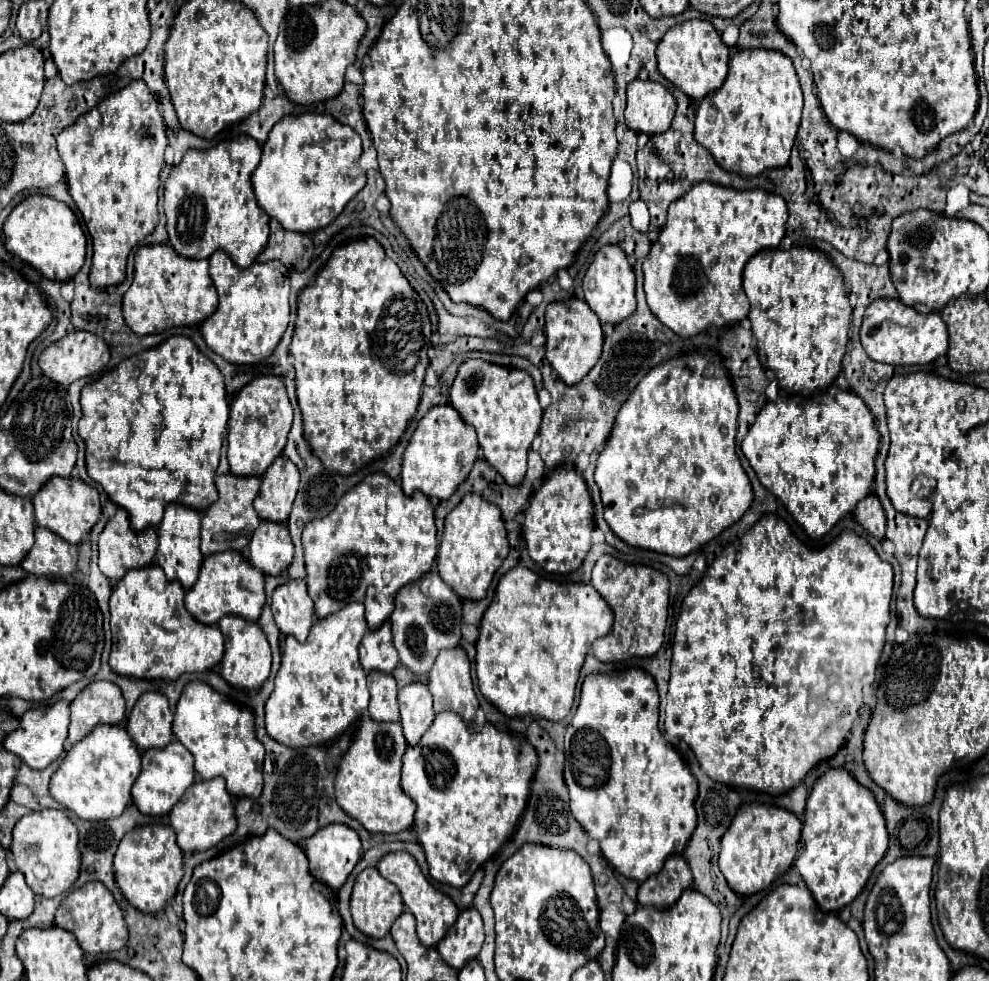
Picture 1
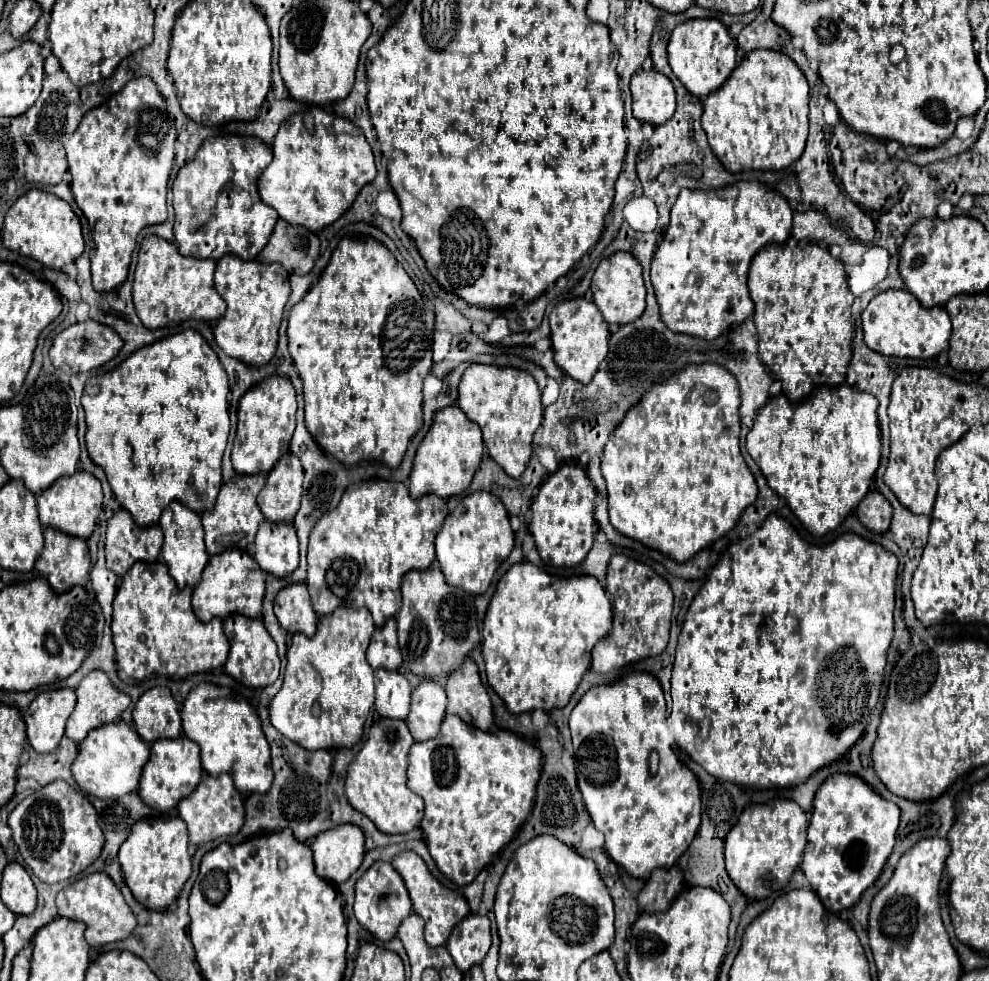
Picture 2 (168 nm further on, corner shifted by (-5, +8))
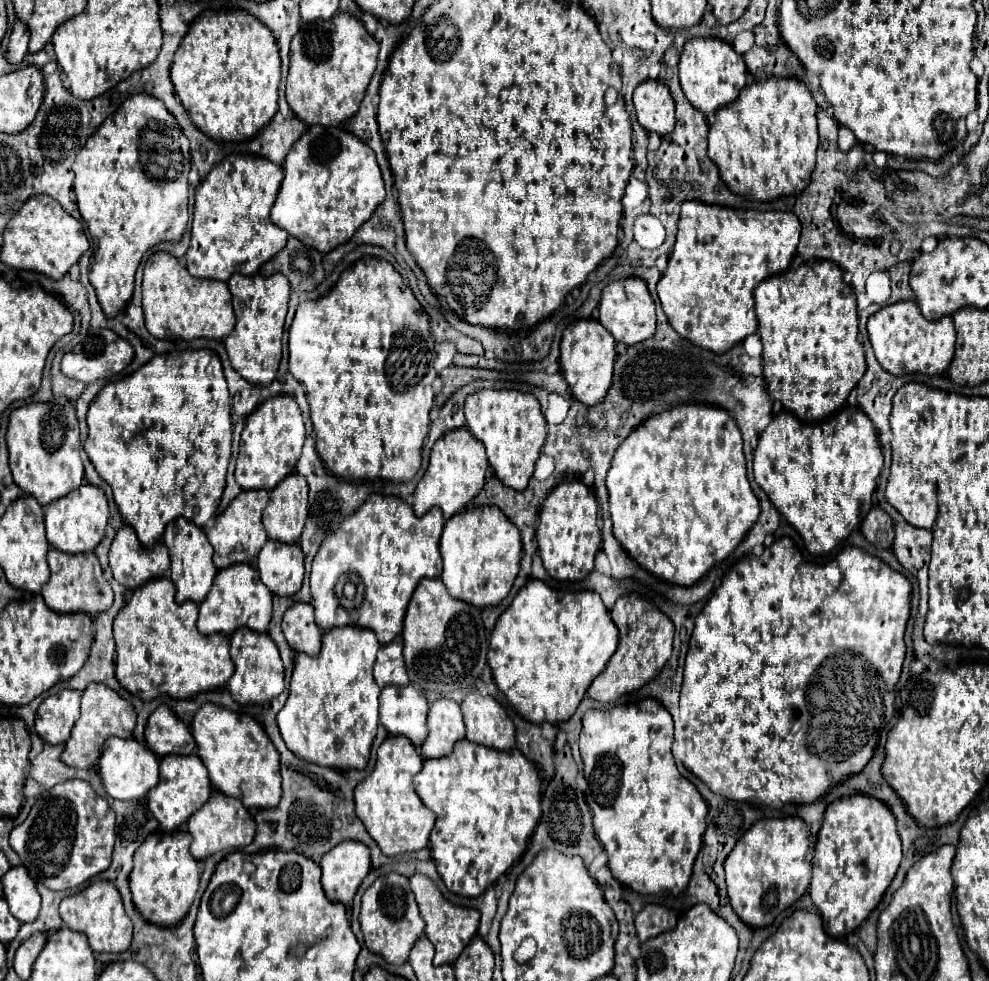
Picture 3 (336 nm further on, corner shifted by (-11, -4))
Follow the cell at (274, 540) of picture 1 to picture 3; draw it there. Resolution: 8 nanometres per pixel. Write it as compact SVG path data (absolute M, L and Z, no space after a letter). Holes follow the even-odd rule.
M268 540L256 558L260 580L276 596L294 596L304 580L304 556L298 544Z

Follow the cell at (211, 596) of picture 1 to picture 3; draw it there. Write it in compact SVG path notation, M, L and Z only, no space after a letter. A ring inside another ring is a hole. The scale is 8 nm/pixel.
M232 564L232 568L222 568L208 596L200 604L198 630L202 634L232 634L236 628L250 628L254 632L266 632L272 616L272 592L262 584L256 568L252 564Z

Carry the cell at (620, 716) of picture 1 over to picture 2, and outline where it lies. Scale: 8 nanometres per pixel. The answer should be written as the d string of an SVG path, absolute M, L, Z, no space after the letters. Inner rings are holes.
M632 672L612 684L590 688L570 714L570 730L578 788L596 830L604 834L604 848L608 856L634 878L648 878L654 868L672 868L698 832L700 784L694 772L686 768L672 750L660 682L648 672ZM652 752L658 752L660 756L656 776L650 776L648 758Z

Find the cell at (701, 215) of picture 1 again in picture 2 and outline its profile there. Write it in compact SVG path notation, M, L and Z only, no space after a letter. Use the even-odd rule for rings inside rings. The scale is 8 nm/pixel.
M736 182L718 190L682 190L650 268L662 322L672 332L704 340L714 340L724 330L746 322L754 312L746 288L748 266L764 246L786 242L790 228L788 200L758 182Z

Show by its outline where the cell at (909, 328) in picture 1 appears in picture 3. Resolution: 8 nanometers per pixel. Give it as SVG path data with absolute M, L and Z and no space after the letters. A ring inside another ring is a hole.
M914 300L896 302L884 306L868 318L868 336L880 366L892 374L942 374L954 356L954 324L952 318L944 316L940 320L926 320Z

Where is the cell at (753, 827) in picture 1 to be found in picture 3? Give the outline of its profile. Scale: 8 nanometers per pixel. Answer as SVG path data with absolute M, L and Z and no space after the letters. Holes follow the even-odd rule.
M788 816L780 820L758 820L756 824L752 824L752 828L742 836L740 842L736 842L736 848L732 848L732 852L724 862L728 896L736 914L752 928L772 924L782 910L792 906L806 892L810 884L812 856L814 856L814 838L810 834L810 828L798 816Z

